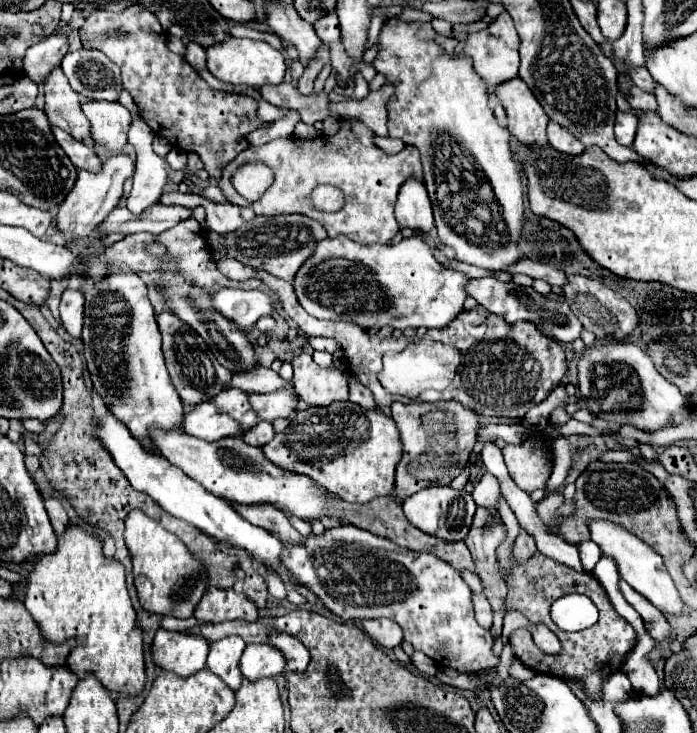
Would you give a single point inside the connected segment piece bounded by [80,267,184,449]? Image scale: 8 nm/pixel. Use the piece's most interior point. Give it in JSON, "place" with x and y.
{"place":[121,339]}

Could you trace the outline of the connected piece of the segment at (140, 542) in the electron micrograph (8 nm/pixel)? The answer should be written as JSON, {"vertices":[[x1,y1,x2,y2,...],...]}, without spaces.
{"vertices":[[132,511,126,517,124,541,132,557,134,569,134,585,138,591,138,599,144,611,156,615,170,615,176,619,192,617,196,605,200,603,206,591,206,569,196,561,186,545,166,531,158,521,150,519,142,511]]}

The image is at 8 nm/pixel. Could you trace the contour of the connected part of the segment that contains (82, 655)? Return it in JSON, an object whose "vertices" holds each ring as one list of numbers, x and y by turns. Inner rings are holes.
{"vertices":[[68,525,64,535,58,539,58,551,52,555,42,555,34,563,34,571,28,575,28,593,24,599,24,607,40,627,42,637,50,643,58,645,68,639,76,639,76,647,68,655,66,665,72,673,78,675,78,679,94,675,114,699,120,695,136,697,142,693,146,685,142,631,136,625,136,611,126,589,124,567,116,559,104,559,102,543,96,537,76,525]]}

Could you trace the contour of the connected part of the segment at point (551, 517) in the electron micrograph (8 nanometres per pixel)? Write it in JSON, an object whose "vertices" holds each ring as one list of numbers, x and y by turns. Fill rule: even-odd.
{"vertices":[[548,495,544,497,540,503,538,503,538,513,542,517,542,521,552,529,554,523,558,523,562,519,560,515,560,507,564,503,564,497,562,495]]}

